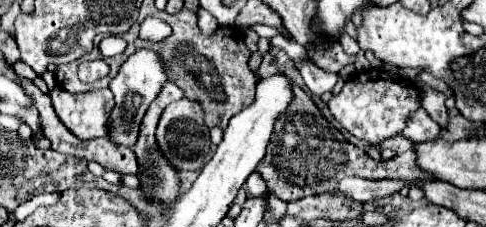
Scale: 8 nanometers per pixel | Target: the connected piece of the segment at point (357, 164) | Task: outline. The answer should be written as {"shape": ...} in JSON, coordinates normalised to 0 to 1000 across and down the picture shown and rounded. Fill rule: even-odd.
{"shape":[[[603,374],[603,454],[595,463],[595,489],[578,507],[578,533],[570,533],[566,586],[553,621],[549,683],[533,718],[529,753],[549,797],[549,833],[570,859],[582,885],[607,885],[636,859],[660,859],[673,841],[689,841],[698,797],[706,780],[743,780],[743,789],[887,789],[891,771],[870,762],[854,727],[850,665],[821,674],[809,700],[796,709],[772,709],[763,700],[743,648],[714,630],[706,612],[706,586],[685,559],[648,445],[611,374]]]}

